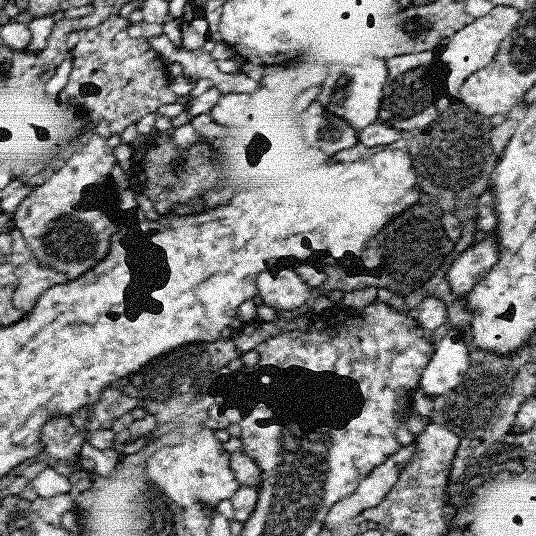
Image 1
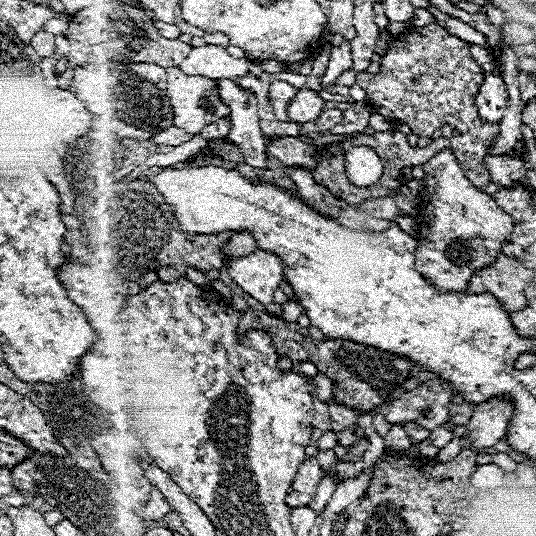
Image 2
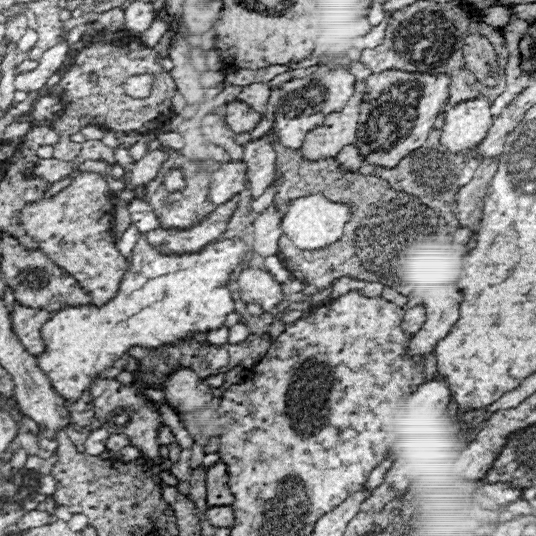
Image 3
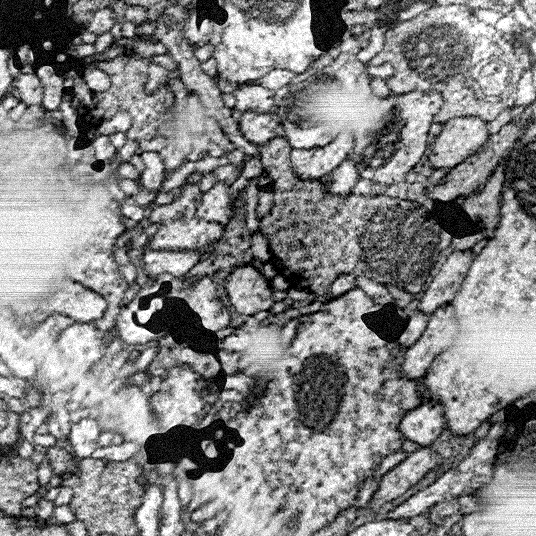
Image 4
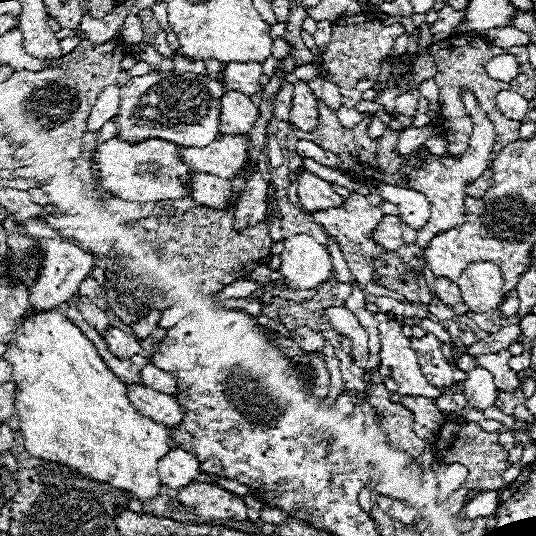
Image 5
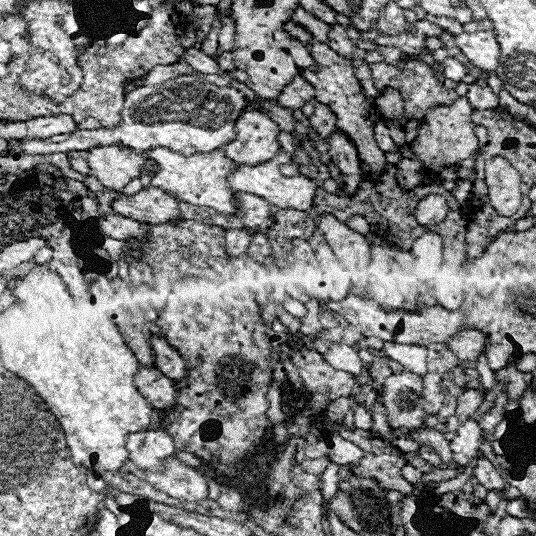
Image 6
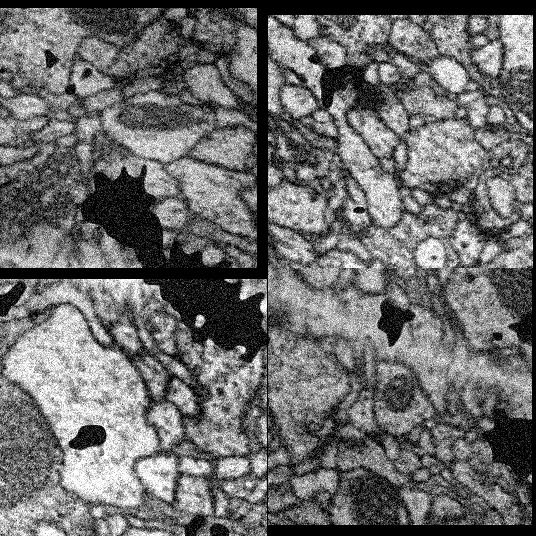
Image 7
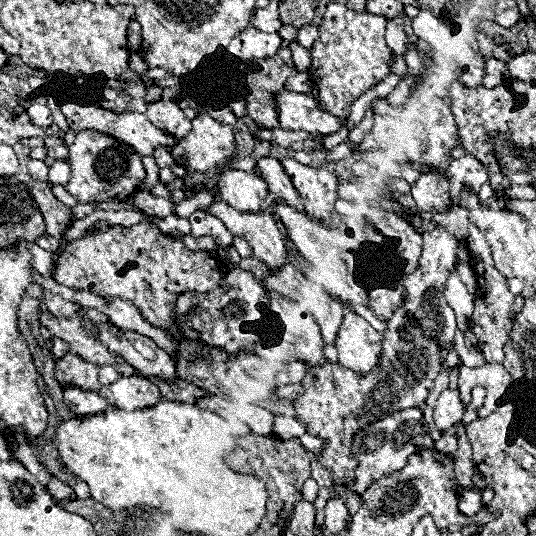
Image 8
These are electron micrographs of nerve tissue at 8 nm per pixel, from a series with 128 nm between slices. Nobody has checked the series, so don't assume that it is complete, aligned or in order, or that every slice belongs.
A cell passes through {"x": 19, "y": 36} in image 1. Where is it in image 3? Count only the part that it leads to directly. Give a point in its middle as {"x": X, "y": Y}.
{"x": 26, "y": 43}

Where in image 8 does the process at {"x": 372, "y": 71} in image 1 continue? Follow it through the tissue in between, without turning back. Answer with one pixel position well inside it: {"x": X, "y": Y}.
{"x": 317, "y": 187}

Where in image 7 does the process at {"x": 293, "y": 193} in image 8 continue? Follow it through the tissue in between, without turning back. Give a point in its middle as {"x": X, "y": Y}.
{"x": 290, "y": 245}

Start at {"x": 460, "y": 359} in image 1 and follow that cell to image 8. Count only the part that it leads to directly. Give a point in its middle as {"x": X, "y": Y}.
{"x": 82, "y": 403}

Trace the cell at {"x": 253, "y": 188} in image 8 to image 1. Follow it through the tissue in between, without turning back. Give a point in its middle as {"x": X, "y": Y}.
{"x": 280, "y": 288}

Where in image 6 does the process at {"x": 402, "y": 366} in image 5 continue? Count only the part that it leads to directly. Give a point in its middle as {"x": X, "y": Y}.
{"x": 433, "y": 438}

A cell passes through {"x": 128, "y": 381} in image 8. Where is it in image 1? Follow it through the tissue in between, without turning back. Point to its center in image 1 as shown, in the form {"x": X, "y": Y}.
{"x": 464, "y": 274}

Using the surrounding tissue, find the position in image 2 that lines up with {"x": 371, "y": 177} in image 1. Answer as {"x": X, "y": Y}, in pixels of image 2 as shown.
{"x": 161, "y": 162}

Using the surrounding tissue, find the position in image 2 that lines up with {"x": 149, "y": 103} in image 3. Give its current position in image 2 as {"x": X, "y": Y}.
{"x": 392, "y": 97}

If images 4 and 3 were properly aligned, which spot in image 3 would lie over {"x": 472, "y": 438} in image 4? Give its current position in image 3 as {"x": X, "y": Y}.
{"x": 465, "y": 434}

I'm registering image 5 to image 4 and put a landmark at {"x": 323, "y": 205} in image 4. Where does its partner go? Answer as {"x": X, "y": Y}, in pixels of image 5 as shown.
{"x": 205, "y": 201}

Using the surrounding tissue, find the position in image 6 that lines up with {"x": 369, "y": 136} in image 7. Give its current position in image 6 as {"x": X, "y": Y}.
{"x": 372, "y": 125}

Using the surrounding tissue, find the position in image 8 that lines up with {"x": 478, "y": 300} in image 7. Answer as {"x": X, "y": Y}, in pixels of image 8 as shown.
{"x": 181, "y": 51}

